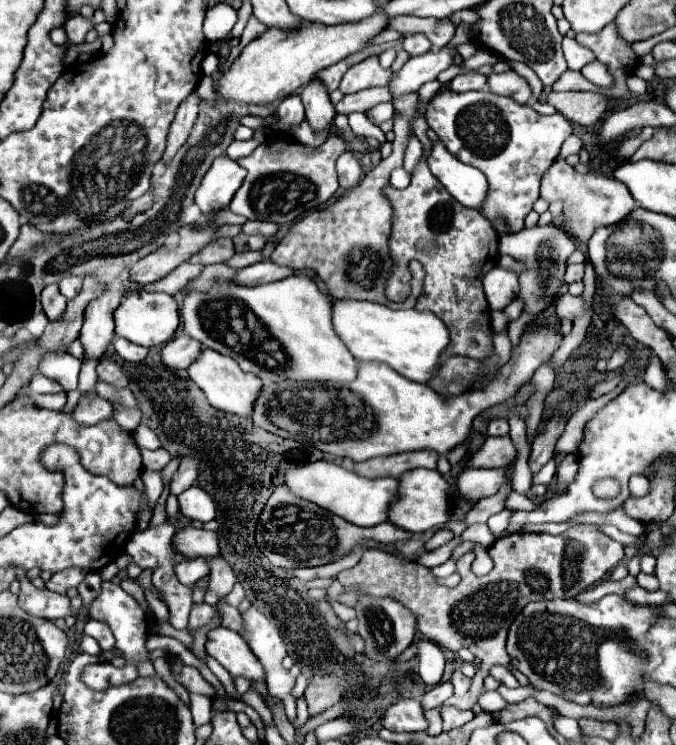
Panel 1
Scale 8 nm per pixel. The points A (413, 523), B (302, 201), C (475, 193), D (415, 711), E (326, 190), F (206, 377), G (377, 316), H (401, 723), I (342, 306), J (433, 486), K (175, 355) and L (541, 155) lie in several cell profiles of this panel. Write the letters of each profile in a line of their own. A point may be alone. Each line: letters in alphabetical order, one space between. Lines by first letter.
A J
B E
C
D H
F
G I
K
L

